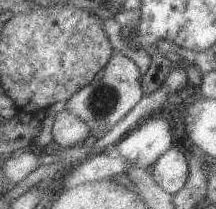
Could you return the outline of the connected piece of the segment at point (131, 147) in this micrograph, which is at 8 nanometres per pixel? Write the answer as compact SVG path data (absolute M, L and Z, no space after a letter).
M150 117L138 131L123 139L114 152L134 165L147 169L156 165L174 145L174 127L162 117Z

